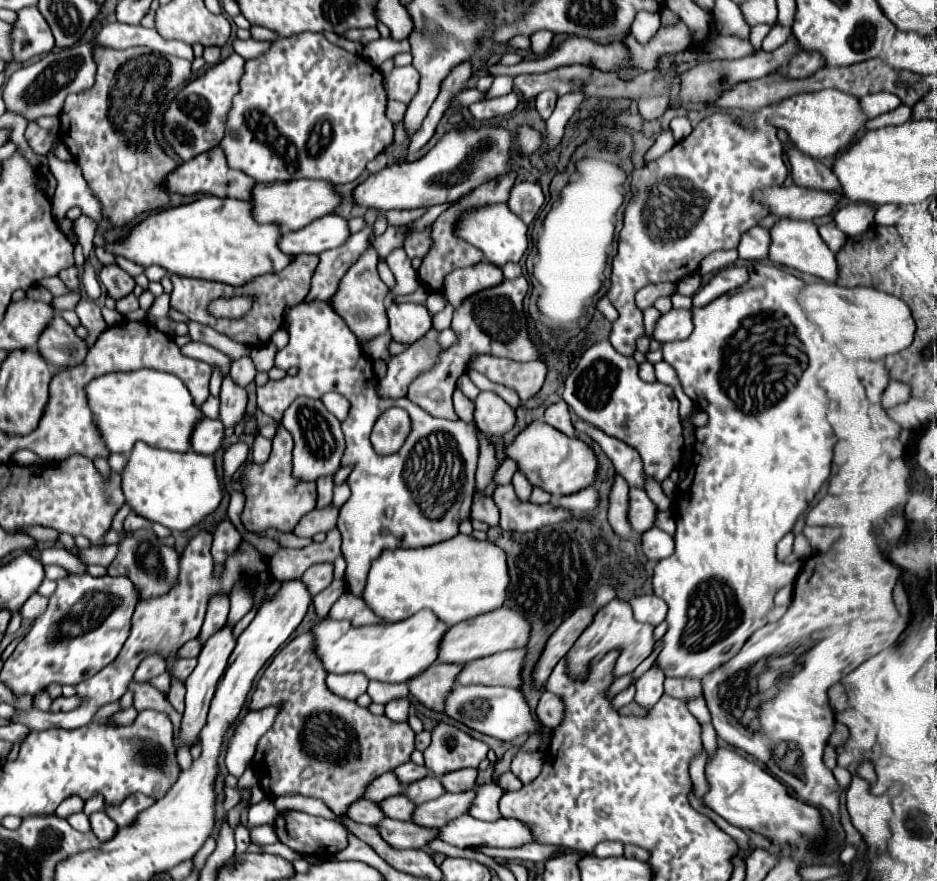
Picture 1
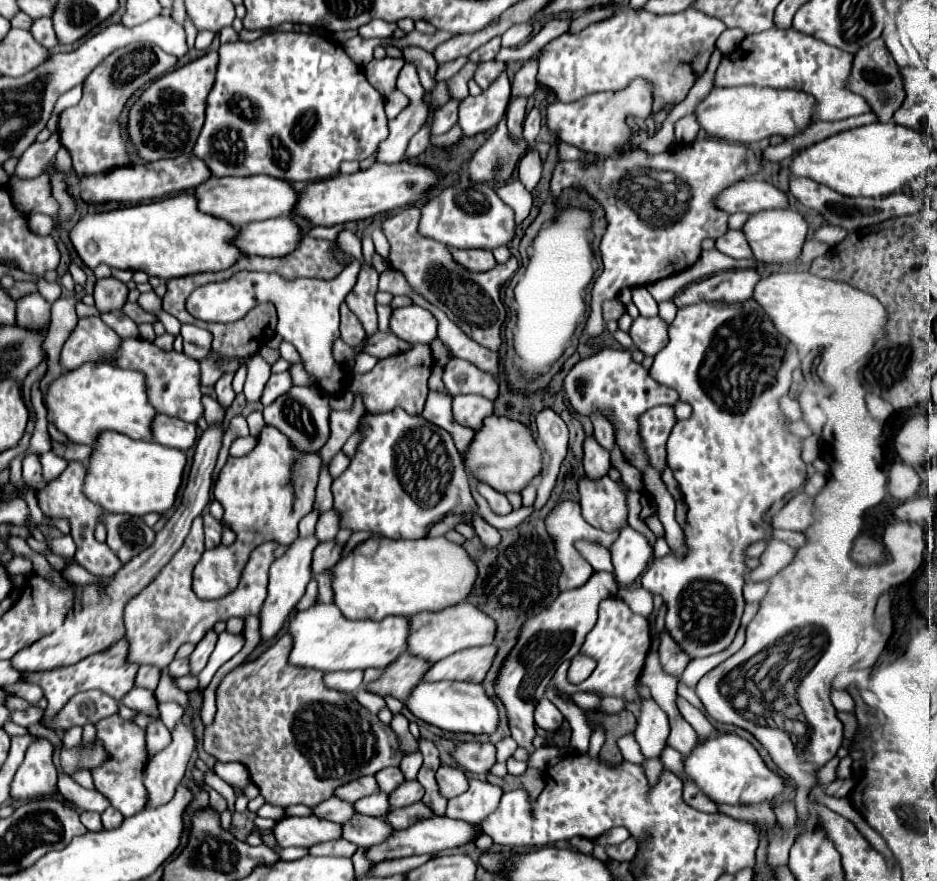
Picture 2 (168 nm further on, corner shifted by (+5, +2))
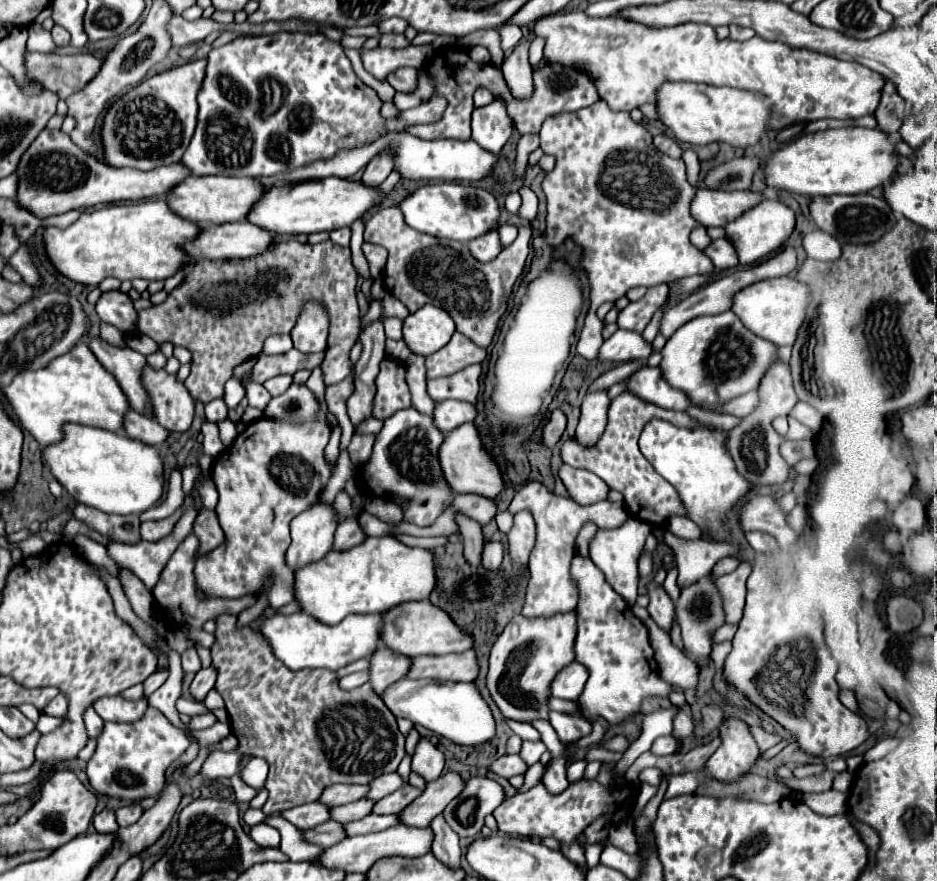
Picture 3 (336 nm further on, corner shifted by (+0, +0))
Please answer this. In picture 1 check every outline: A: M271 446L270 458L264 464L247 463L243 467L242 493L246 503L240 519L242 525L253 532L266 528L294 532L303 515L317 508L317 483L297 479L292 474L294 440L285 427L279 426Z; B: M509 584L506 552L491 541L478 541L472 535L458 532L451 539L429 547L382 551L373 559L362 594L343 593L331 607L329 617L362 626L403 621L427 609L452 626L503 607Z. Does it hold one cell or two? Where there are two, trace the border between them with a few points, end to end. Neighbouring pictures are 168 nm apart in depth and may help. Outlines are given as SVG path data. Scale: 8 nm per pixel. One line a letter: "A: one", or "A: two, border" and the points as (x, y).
A: one
B: two, border (359, 596), (370, 609), (383, 621)

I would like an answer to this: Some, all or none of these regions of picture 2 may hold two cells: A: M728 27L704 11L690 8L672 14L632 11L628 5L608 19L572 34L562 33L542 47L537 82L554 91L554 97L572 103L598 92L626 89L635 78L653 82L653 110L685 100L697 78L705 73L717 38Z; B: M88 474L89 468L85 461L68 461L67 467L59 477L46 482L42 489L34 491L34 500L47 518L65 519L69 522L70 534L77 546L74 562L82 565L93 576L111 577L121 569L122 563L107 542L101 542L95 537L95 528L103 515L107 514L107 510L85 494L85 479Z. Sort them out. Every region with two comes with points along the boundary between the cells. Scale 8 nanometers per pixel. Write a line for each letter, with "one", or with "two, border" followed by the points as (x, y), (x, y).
A: one
B: one

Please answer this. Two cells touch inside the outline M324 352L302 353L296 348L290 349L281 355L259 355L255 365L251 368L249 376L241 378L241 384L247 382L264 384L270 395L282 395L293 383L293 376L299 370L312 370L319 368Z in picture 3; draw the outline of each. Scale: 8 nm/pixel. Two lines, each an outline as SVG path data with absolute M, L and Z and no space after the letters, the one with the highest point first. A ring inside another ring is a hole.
M296 348L290 349L281 355L259 355L255 365L251 368L249 376L241 378L241 384L245 386L247 382L264 384L267 379L277 377L277 375L288 374L294 376L299 370L312 370L319 368L324 352L302 353Z
M288 374L277 375L277 377L272 377L264 382L264 388L266 388L270 395L276 397L282 395L288 390L288 387L293 383L293 376Z

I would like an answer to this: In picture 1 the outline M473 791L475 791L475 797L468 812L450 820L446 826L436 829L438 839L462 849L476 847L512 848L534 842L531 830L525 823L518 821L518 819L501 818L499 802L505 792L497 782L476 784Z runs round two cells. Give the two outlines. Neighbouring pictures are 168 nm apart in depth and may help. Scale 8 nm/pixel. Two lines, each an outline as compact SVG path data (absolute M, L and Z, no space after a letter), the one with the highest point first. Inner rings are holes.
M497 782L475 785L475 797L467 813L476 819L493 822L501 819L499 802L504 791Z
M465 813L436 829L437 838L457 848L512 848L533 843L529 827L518 819L501 818L488 822Z

